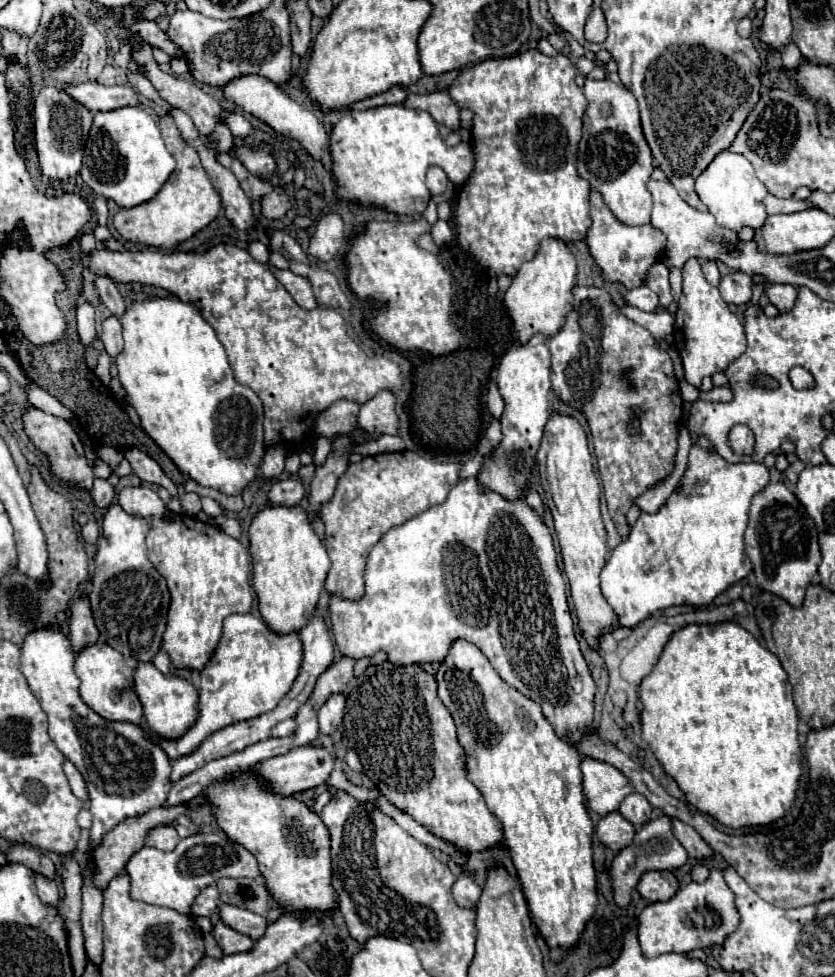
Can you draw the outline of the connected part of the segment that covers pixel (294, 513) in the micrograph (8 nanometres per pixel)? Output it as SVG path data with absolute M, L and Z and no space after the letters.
M268 502L256 512L248 536L254 568L252 586L258 594L262 618L278 634L300 630L316 610L330 568L326 546L314 532L310 516L298 506L276 506Z

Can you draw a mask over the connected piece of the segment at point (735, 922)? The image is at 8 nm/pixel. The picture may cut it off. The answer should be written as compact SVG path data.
M712 870L708 880L698 884L698 882L692 882L684 888L680 888L670 900L666 902L654 902L654 904L648 904L640 916L638 916L638 942L644 950L646 956L654 958L658 954L664 954L664 952L674 952L674 954L688 954L692 950L698 950L698 948L710 948L714 944L722 946L724 940L734 934L740 926L740 914L736 910L736 904L734 904L734 894L730 892L730 888L726 886L724 878L722 878L722 872L720 870Z

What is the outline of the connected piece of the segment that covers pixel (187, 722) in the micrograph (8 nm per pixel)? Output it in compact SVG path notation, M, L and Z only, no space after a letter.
M152 662L138 664L134 680L136 680L138 698L144 706L144 718L146 718L150 732L158 734L164 740L178 740L198 722L198 716L200 716L198 692L188 680L182 680L176 676L164 676L162 672L154 668Z

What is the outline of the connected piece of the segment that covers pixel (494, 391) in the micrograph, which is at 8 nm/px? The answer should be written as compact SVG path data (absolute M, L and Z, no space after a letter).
M490 382L488 388L486 388L486 404L488 404L490 414L494 418L500 418L500 414L504 410L504 400L502 400L502 396L500 396L500 392L498 392L498 388L496 388L494 382Z

